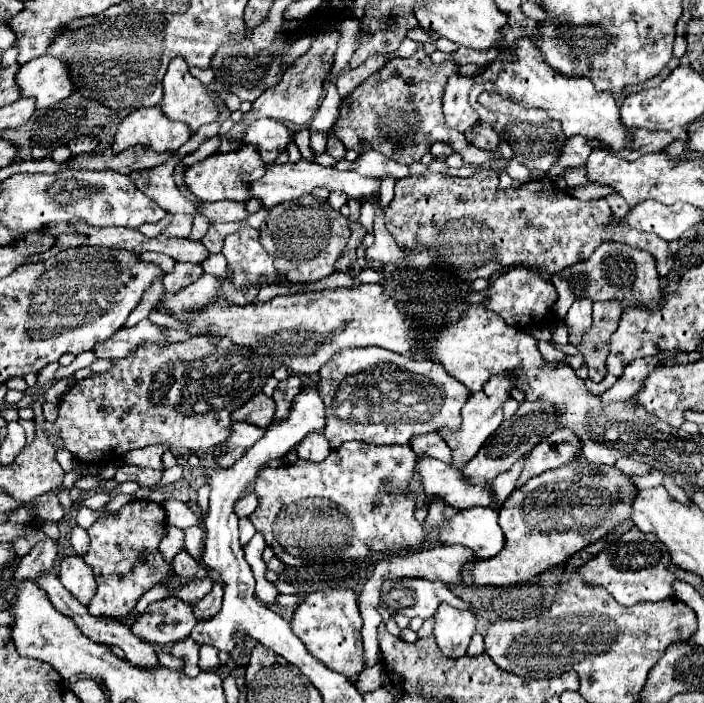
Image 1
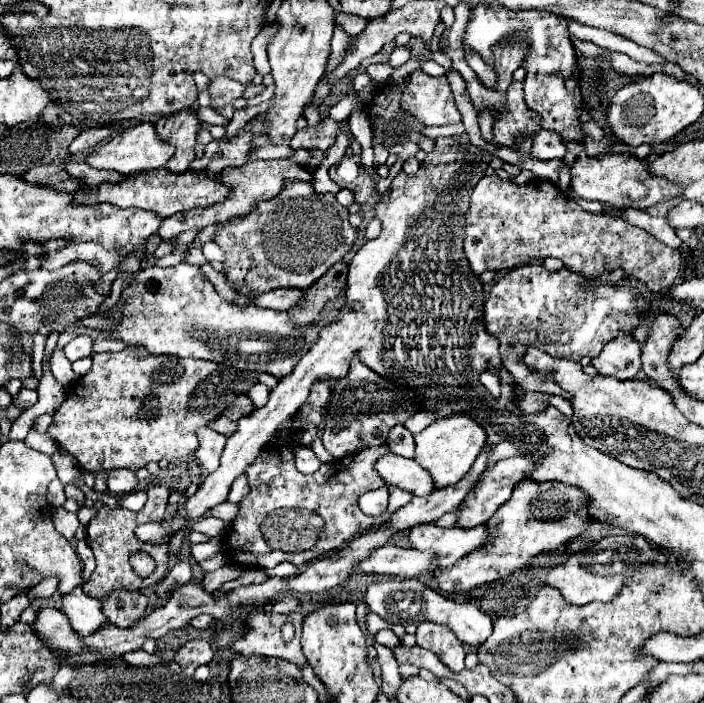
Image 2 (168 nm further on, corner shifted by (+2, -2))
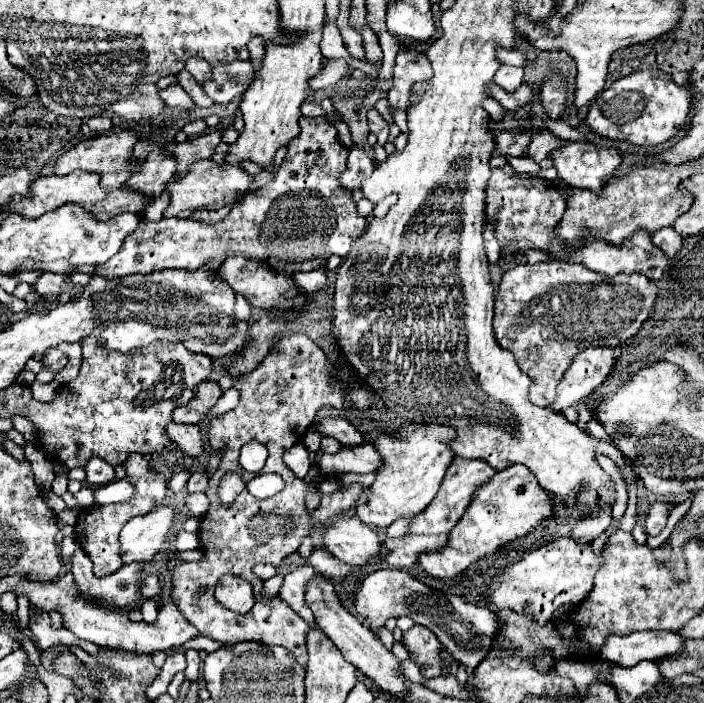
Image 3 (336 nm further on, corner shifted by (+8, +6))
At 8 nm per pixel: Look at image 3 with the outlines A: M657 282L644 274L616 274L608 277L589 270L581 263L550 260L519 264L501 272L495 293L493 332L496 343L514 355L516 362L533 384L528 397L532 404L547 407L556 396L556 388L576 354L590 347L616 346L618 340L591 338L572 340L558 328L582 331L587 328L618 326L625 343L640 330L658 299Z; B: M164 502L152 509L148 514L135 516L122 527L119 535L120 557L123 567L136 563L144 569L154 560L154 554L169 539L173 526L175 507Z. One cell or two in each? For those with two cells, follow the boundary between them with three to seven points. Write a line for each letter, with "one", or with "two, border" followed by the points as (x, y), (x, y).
A: one
B: one

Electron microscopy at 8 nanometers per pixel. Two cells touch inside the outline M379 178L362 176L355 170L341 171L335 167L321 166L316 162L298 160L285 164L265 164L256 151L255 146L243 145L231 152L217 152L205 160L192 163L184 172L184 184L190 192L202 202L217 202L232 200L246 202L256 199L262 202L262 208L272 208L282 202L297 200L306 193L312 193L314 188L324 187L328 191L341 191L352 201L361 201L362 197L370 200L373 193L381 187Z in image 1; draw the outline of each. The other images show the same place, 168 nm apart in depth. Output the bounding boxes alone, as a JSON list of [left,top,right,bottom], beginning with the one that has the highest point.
[[184,145,267,202],[248,160,381,208]]

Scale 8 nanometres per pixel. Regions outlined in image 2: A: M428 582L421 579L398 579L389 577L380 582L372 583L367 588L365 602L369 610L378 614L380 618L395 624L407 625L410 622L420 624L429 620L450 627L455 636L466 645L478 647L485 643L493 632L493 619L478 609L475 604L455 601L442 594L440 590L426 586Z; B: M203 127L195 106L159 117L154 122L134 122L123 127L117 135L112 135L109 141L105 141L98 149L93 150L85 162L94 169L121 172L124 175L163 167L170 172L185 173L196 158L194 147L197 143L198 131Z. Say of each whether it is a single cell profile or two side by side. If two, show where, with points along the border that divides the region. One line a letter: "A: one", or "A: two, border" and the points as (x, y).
A: one
B: two, border (154, 122), (157, 135), (174, 147), (174, 152), (165, 163), (165, 166)

